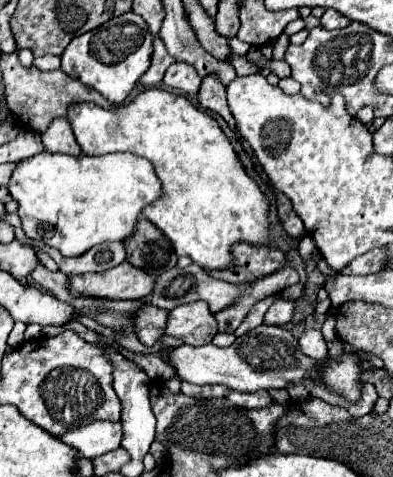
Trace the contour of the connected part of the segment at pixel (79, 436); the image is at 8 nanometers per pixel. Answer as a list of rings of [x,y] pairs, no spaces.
[[[95,420],[85,426],[79,426],[75,430],[65,432],[59,436],[65,444],[75,448],[77,458],[97,458],[101,454],[107,454],[121,444],[121,426],[119,422],[107,422],[107,420]]]

